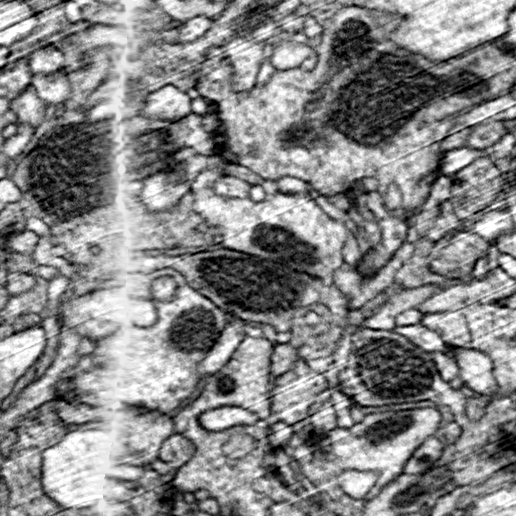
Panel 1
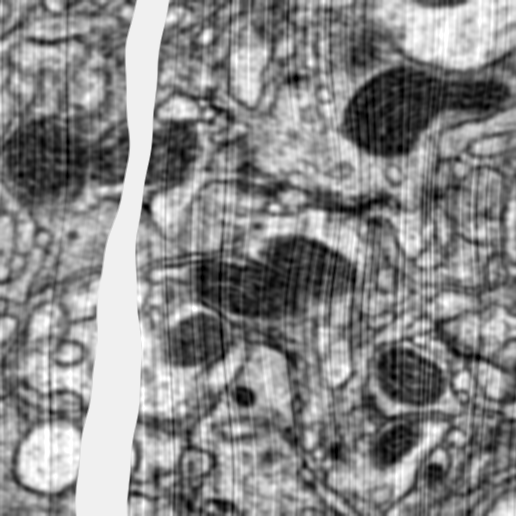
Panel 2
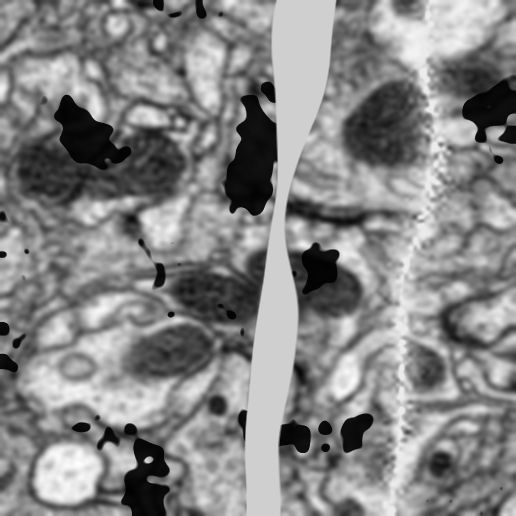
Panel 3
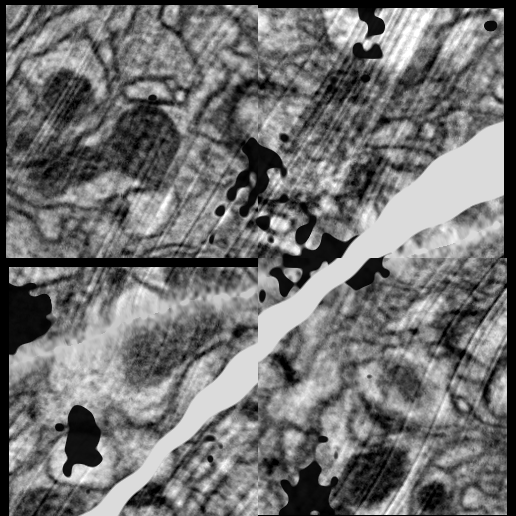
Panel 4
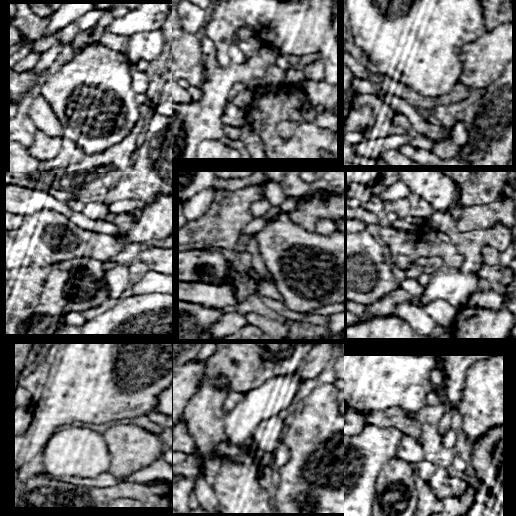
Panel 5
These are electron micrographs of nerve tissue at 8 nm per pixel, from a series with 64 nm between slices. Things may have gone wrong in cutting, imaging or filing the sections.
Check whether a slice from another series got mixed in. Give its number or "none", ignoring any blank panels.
none

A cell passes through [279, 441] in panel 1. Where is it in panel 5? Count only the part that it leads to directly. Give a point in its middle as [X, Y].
[268, 434]

